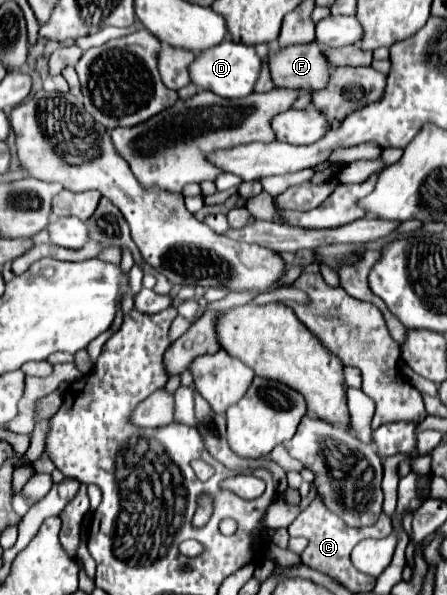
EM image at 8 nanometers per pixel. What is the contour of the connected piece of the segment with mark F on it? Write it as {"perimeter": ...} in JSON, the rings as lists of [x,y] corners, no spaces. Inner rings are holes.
{"perimeter":[[[318,42],[298,46],[270,46],[268,68],[274,86],[278,88],[306,88],[320,90],[330,78],[332,66],[324,58]]]}

